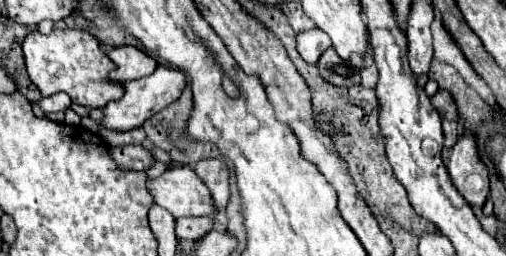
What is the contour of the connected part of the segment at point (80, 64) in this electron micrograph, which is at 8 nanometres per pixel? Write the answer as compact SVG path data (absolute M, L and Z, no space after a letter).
M54 29L48 35L34 31L24 39L22 49L30 81L40 89L42 95L64 91L70 95L70 99L78 101L78 105L98 109L102 109L108 101L116 101L118 97L122 97L122 85L114 81L110 83L108 79L108 71L112 71L116 65L108 59L106 53L102 53L100 41L88 31Z

